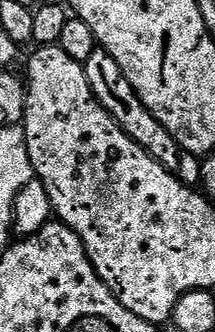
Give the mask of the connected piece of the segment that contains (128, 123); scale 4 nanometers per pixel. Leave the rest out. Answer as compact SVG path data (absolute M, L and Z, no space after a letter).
M98 47L83 64L87 81L91 83L91 91L111 115L111 119L115 119L115 123L119 123L119 127L123 127L123 131L127 131L130 139L139 143L139 147L143 147L143 151L147 151L151 159L155 159L163 167L176 171L183 152L181 146L177 144L171 131L167 131L167 127L163 127L163 123L159 123L159 119L155 119L155 115L151 115L151 111L143 107L141 97L135 91L135 87L127 83L127 75L123 67L119 67L117 60L106 49Z

